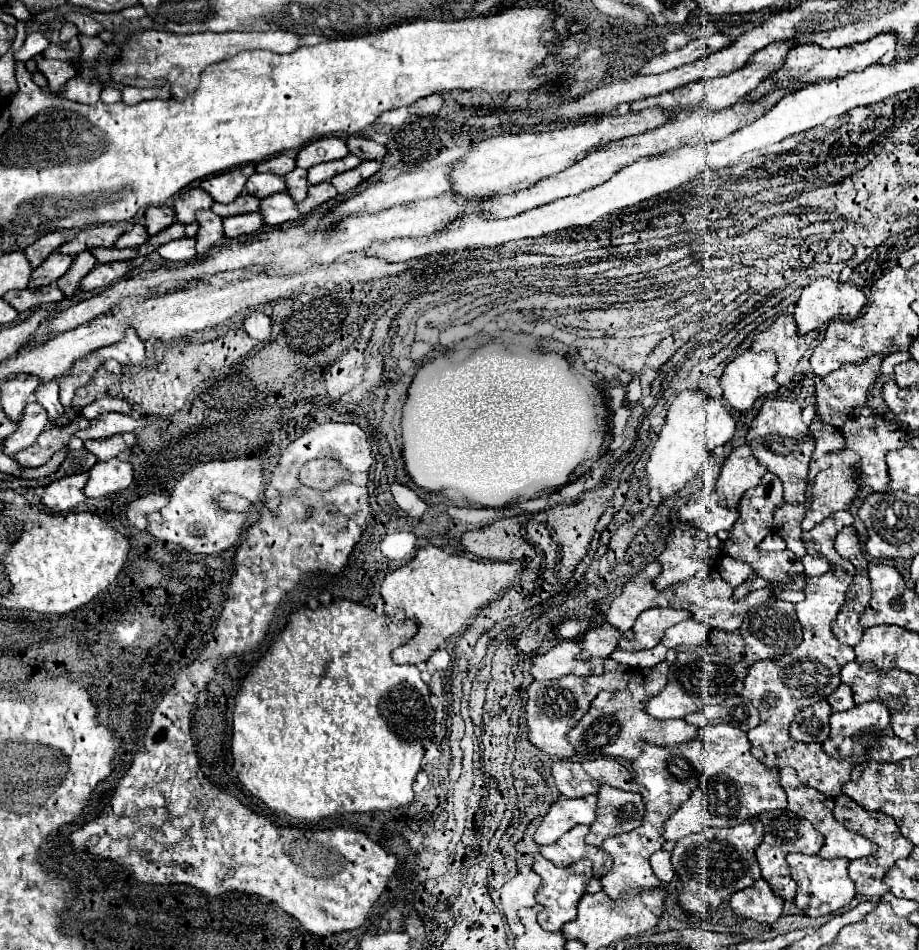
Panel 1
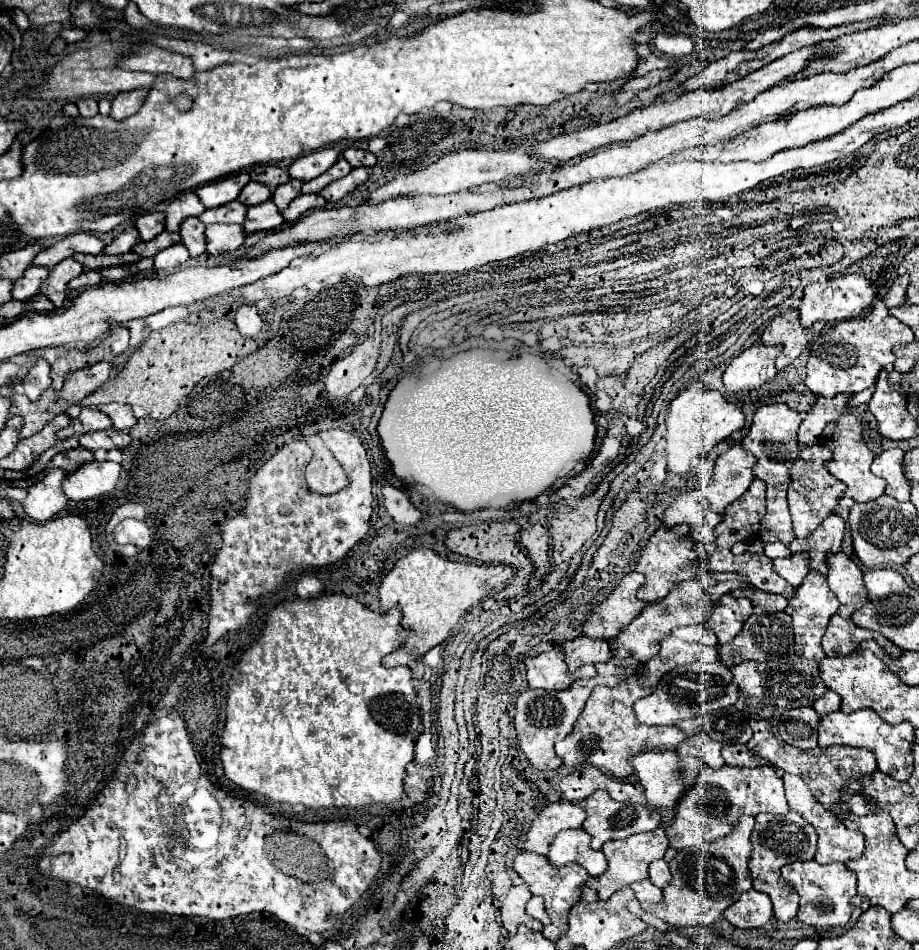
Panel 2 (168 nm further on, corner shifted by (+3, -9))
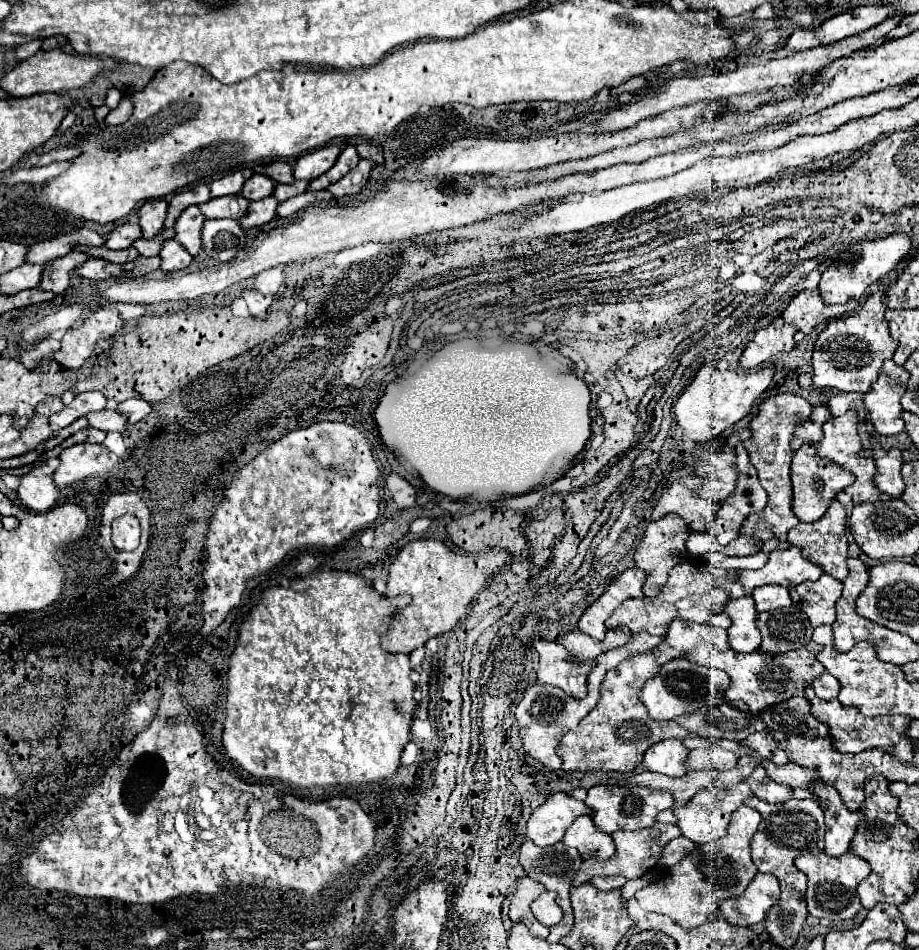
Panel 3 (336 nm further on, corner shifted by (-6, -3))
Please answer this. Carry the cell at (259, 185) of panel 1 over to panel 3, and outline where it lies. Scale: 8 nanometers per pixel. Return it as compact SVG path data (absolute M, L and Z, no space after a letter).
M252 175L252 177L244 183L240 195L242 195L244 199L248 199L248 201L258 201L258 199L264 199L264 197L272 195L272 191L274 191L274 181L272 181L270 177Z

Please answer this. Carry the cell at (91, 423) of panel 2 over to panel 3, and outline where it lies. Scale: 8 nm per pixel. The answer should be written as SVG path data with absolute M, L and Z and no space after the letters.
M84 391L78 393L70 405L66 405L60 413L54 413L48 421L52 431L58 431L62 427L68 427L78 417L86 417L92 411L100 411L106 407L106 397L100 391Z

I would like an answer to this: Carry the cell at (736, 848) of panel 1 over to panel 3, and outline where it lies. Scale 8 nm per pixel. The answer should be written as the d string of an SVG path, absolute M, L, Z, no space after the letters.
M746 805L738 807L732 813L728 833L722 839L708 843L708 845L700 845L696 849L698 857L688 855L678 865L664 871L660 875L660 879L656 879L648 887L636 891L634 897L638 899L640 907L646 911L668 915L682 929L696 929L696 927L704 925L708 921L710 913L716 911L716 905L720 903L720 899L740 895L748 887L752 877L758 873L758 869L750 857L750 837L758 829L760 819L762 817L756 809L746 807Z

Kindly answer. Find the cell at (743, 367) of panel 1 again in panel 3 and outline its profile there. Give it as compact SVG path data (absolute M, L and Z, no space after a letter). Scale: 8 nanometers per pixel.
M774 319L764 329L756 331L752 341L748 341L740 365L744 369L752 369L756 365L764 365L780 351L790 351L794 347L794 333L798 331L796 325L784 323L782 319Z

